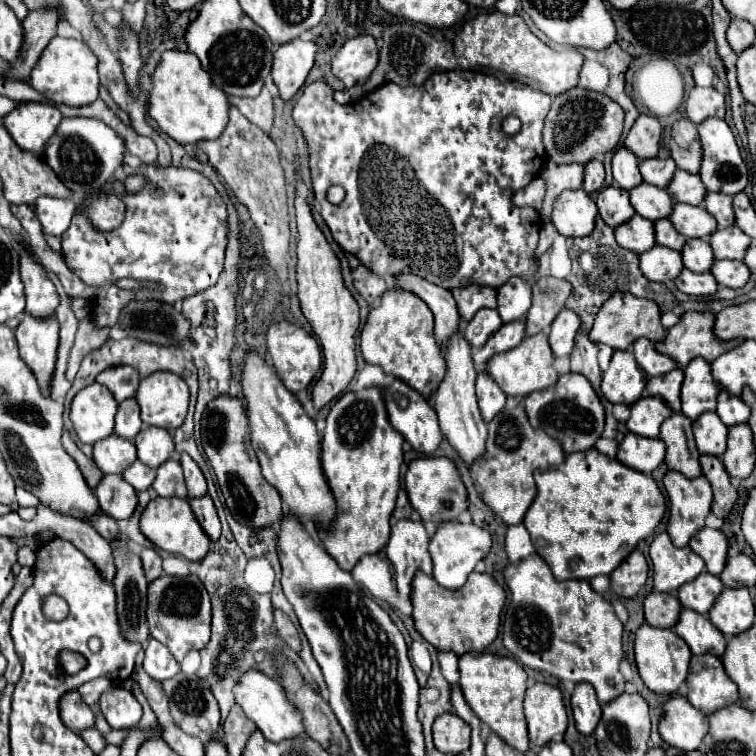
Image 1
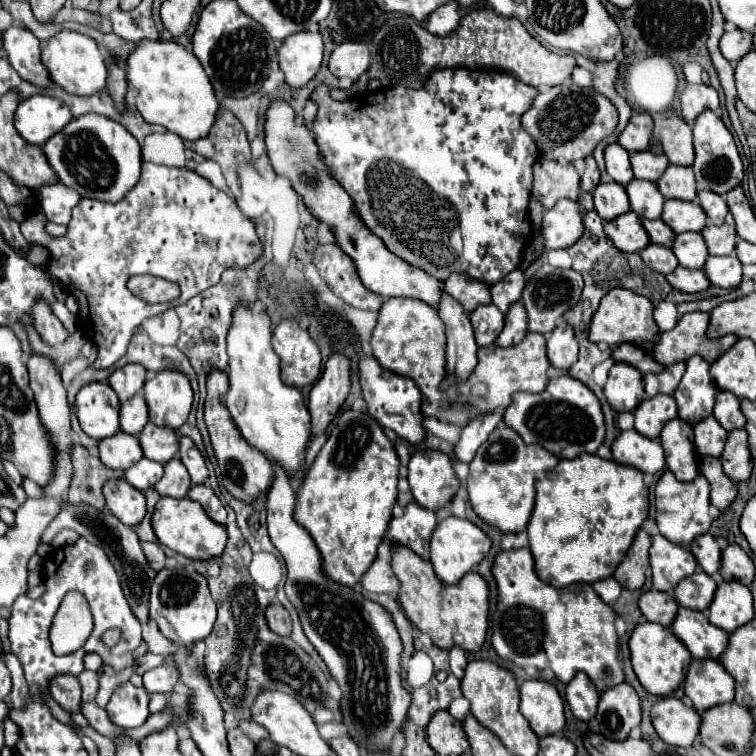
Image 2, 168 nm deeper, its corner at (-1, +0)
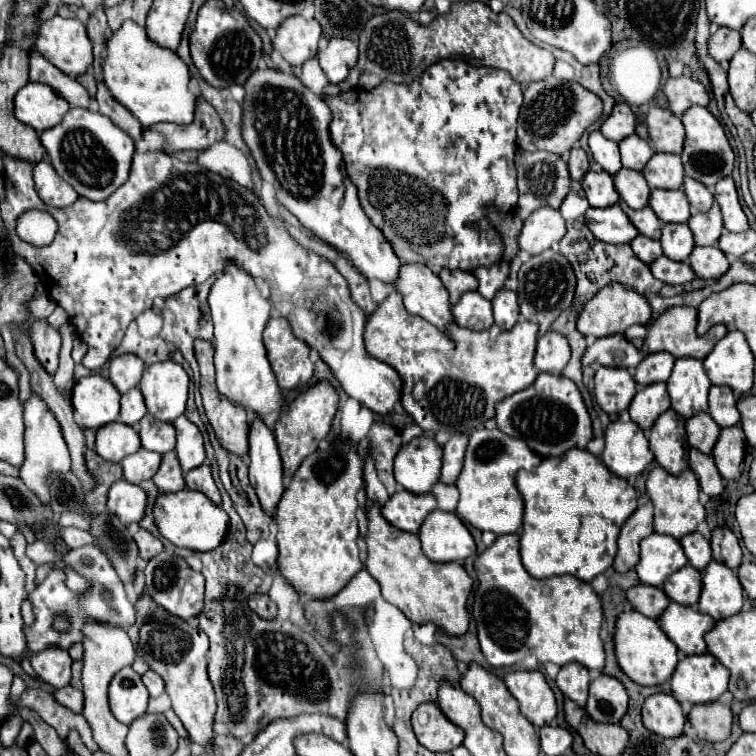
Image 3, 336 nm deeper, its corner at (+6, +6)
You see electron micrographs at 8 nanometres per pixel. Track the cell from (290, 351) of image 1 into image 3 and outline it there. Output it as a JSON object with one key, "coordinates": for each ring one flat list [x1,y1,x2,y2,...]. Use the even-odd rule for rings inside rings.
{"coordinates":[[285,317,269,319,263,333,267,359,283,389,295,389,309,383,313,377,313,361,309,359,309,345,295,339]]}

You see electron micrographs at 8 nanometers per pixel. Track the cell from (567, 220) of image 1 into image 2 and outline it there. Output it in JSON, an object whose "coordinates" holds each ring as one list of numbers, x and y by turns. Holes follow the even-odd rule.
{"coordinates":[[558,201,542,215,540,233,544,239,546,253,554,249,568,249,580,239,582,231,582,215,578,211,576,201]]}

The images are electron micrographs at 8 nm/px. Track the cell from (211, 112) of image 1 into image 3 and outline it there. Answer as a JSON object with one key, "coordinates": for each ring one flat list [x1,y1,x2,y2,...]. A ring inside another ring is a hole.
{"coordinates":[[125,21,125,27,109,37,103,63,103,83,109,87,113,97,125,105,143,127,151,127,161,121,185,125,193,121,197,97,189,91,189,67,175,53,161,45,151,43,145,27,133,21]]}

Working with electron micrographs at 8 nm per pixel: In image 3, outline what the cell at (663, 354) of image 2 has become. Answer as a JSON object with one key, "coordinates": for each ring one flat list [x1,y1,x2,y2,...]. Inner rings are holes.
{"coordinates":[[687,305,671,307,671,309,667,309,659,319,655,319,655,321,649,325,649,335,647,335,647,339,645,339,643,353,669,351,673,357,705,359,705,357,711,353,711,349,715,347,715,343,725,337,727,327,725,327,725,325,715,325,715,327,711,327,703,337,699,337,699,335,695,333,695,327,697,327,697,309,695,309,695,307,687,307]]}

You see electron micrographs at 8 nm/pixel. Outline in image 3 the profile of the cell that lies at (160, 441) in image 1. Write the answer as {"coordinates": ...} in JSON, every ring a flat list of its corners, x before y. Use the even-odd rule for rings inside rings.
{"coordinates":[[145,415,139,421,141,447,155,453,167,453,175,449,175,427,171,423,161,423,153,415]]}

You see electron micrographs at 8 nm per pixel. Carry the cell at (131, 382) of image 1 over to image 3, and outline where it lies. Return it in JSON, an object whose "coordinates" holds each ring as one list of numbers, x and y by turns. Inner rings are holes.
{"coordinates":[[127,353,127,355,115,357,111,359,111,367,109,367,111,383,117,387,119,393,127,393,129,389,139,385,143,369,145,369,145,363,137,355]]}

